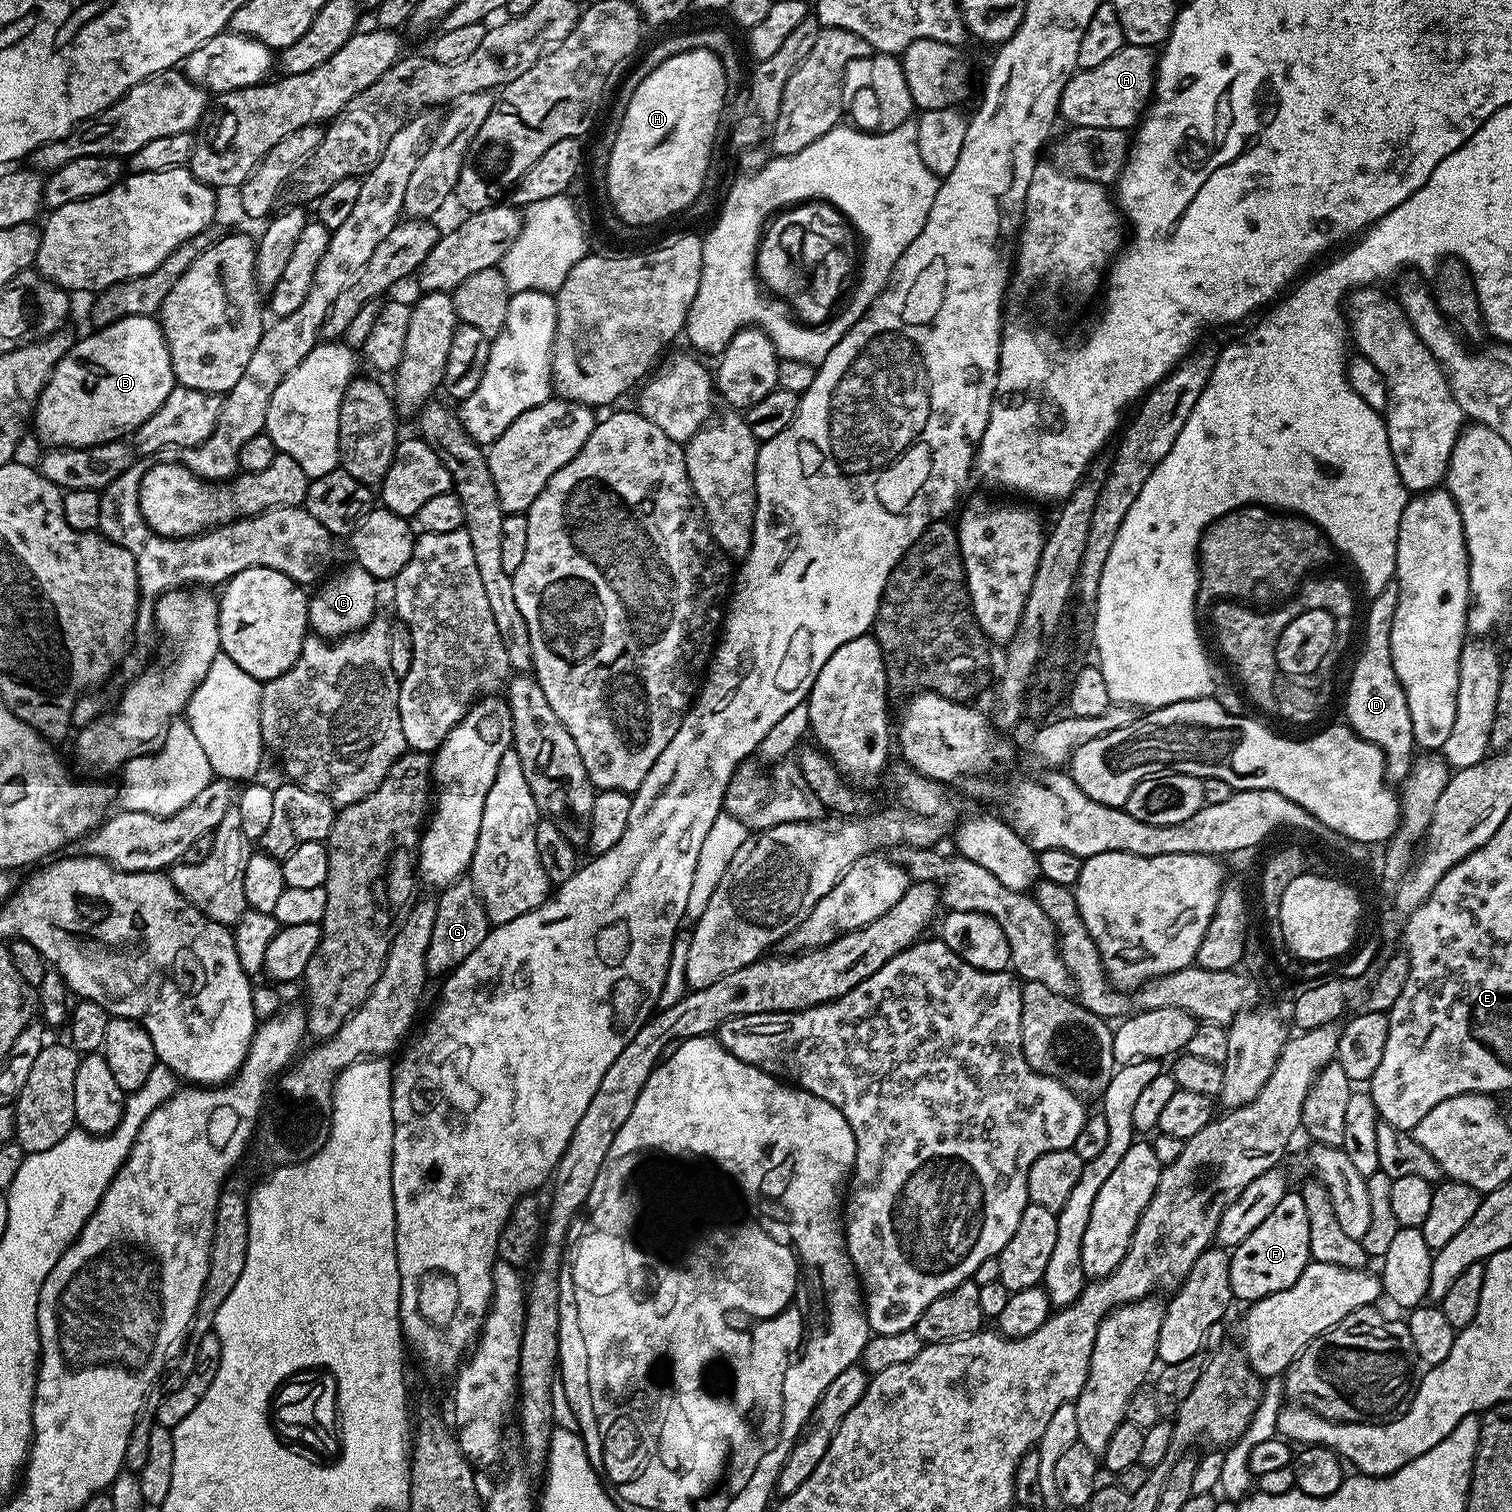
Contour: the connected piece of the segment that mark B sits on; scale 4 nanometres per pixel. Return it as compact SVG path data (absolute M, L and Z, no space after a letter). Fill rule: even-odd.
M131 316L130 318L122 318L105 328L93 331L91 334L93 336L84 336L81 340L79 337L73 343L71 350L56 363L50 378L46 382L46 386L42 390L42 394L36 399L34 428L36 424L36 432L40 435L40 440L44 443L44 446L53 448L93 448L95 444L105 444L111 440L127 437L127 432L128 435L135 433L136 428L142 422L146 422L146 418L150 418L150 414L157 412L162 406L162 402L166 402L166 397L170 395L170 390L177 387L174 366L170 362L170 350L168 349L164 332L160 329L159 319L151 316Z

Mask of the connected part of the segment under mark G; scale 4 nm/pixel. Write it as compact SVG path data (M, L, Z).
M461 878L449 884L435 897L436 913L434 914L434 930L430 933L430 950L426 950L426 966L433 977L443 977L457 968L474 950L478 950L482 938L490 931L488 915L484 903L476 893L471 879Z

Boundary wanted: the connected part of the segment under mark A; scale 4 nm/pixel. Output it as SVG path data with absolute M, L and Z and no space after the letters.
M1125 43L1106 62L1100 63L1093 68L1080 68L1073 72L1069 80L1064 81L1064 89L1060 95L1059 115L1069 121L1071 127L1116 127L1132 130L1139 125L1146 109L1154 95L1154 69L1158 59L1157 53L1151 48L1134 46Z

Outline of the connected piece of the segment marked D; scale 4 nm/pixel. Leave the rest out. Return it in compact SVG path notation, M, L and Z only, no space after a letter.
M1395 583L1386 585L1377 596L1371 597L1370 603L1368 625L1364 628L1364 645L1352 668L1348 693L1344 696L1344 712L1348 715L1346 723L1356 735L1382 750L1387 779L1403 782L1412 773L1417 746L1410 722L1410 710L1406 706L1406 694L1394 674L1394 662L1390 654L1390 630L1394 622L1394 610L1398 606Z

